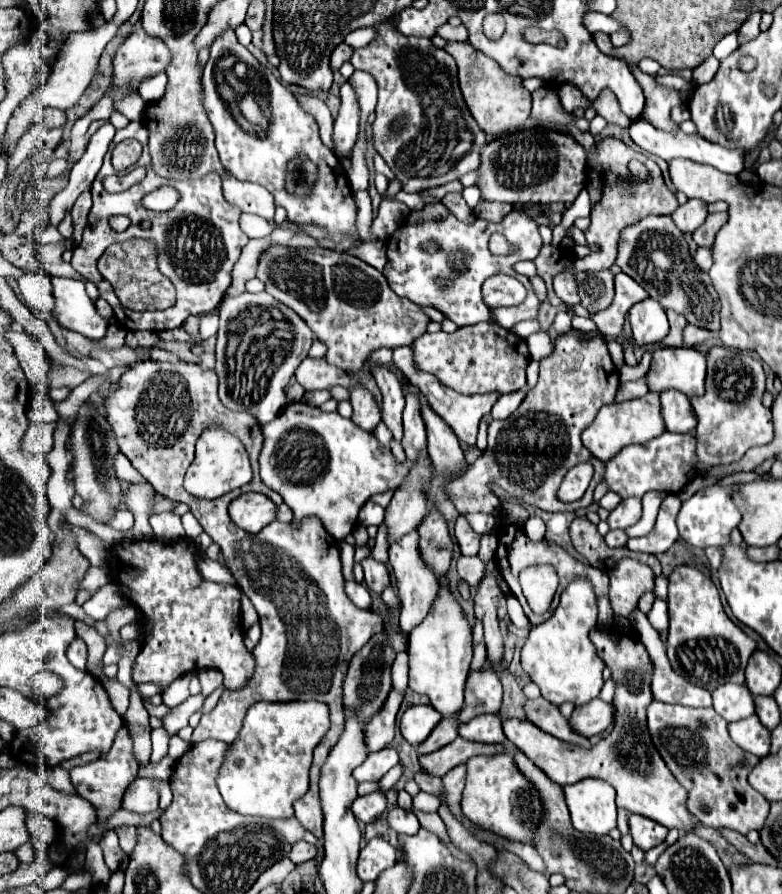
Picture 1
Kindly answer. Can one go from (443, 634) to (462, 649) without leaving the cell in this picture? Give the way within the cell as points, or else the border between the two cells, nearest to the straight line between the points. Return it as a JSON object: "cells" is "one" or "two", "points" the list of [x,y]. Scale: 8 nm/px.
{"cells":"one","points":[[458,633]]}

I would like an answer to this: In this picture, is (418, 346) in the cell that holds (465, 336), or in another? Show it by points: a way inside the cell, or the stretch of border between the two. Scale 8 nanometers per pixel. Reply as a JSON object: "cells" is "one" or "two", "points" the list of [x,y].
{"cells":"one","points":[[422,349]]}

